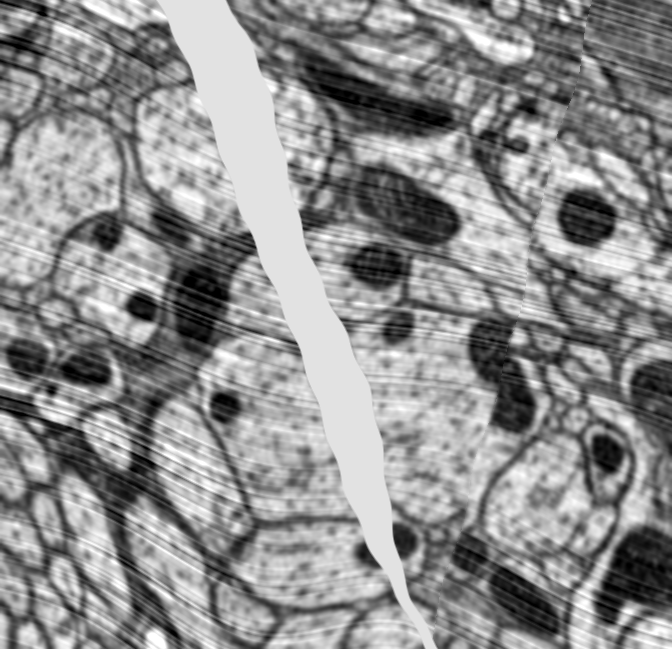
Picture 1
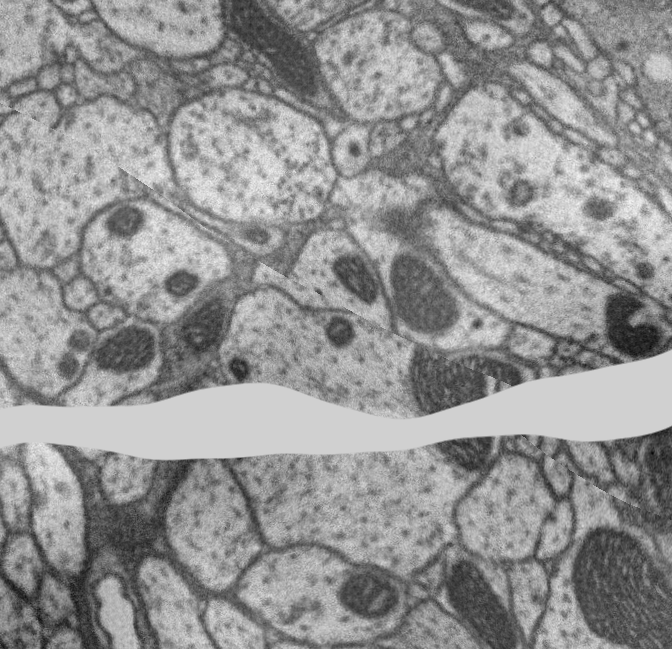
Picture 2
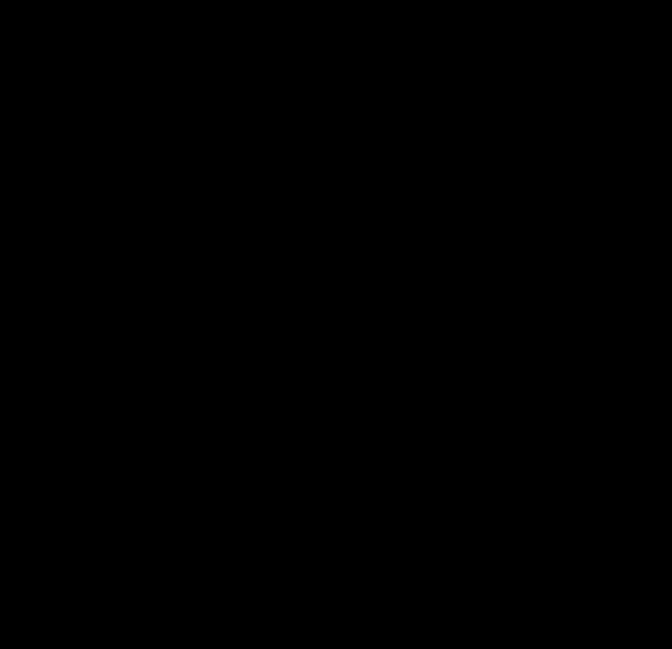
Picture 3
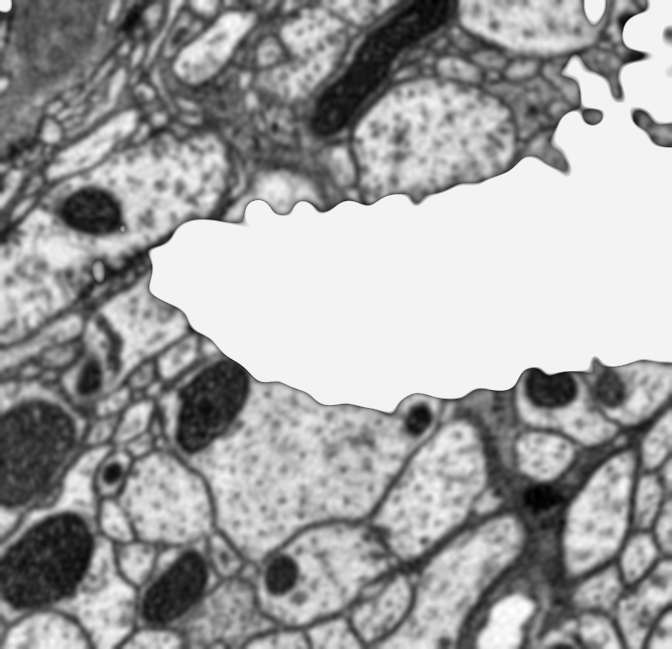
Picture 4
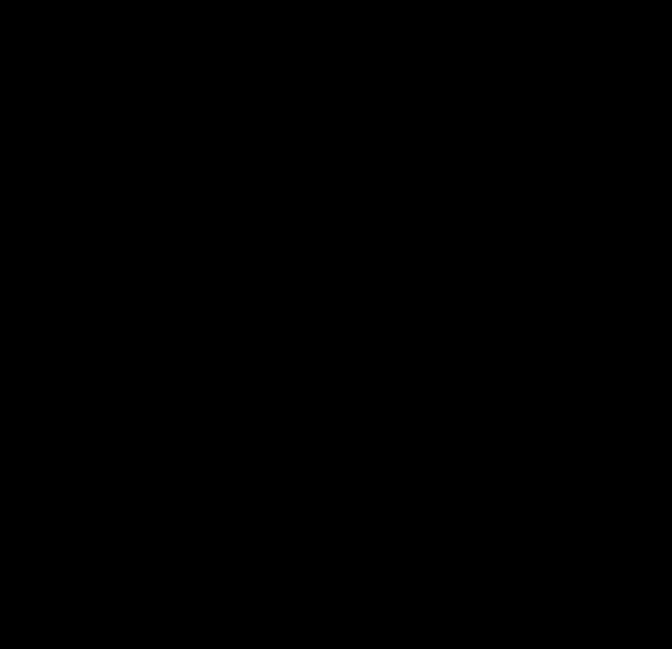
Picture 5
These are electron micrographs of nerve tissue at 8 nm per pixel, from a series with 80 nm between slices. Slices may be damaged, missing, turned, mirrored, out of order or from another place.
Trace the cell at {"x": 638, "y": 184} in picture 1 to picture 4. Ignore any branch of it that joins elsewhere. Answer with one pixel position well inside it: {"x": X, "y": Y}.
{"x": 82, "y": 154}

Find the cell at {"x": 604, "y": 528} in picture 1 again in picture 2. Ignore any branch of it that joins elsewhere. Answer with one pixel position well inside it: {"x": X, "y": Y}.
{"x": 557, "y": 533}

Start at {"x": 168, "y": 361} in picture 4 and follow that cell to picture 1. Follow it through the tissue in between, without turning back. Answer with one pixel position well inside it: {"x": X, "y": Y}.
{"x": 514, "y": 305}

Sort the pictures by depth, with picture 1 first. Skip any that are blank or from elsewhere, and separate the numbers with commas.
1, 4, 2

